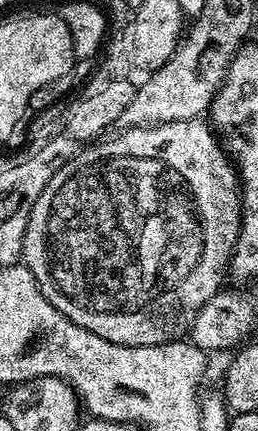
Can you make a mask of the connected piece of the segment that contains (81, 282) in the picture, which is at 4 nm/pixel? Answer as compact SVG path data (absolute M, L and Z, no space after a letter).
M206 119L173 121L172 123L160 123L159 125L143 125L140 129L123 129L117 135L119 137L114 137L111 141L102 139L97 143L87 144L85 148L75 153L73 157L63 161L60 171L56 171L56 175L52 175L52 179L48 179L48 187L44 187L44 191L40 191L40 199L36 199L36 203L30 212L28 227L24 231L21 260L32 271L32 275L36 279L40 291L48 299L48 303L52 303L52 307L56 307L68 319L72 319L72 323L76 323L80 327L84 327L88 331L92 331L96 335L108 339L108 343L120 343L121 345L167 345L170 341L177 341L187 336L190 324L196 319L200 307L204 307L204 303L208 303L208 299L212 299L212 295L219 293L223 288L222 280L227 280L230 257L234 253L236 239L240 235L240 227L242 226L242 202L240 200L238 170L232 164L232 158L226 152L217 132L212 128L209 120Z

